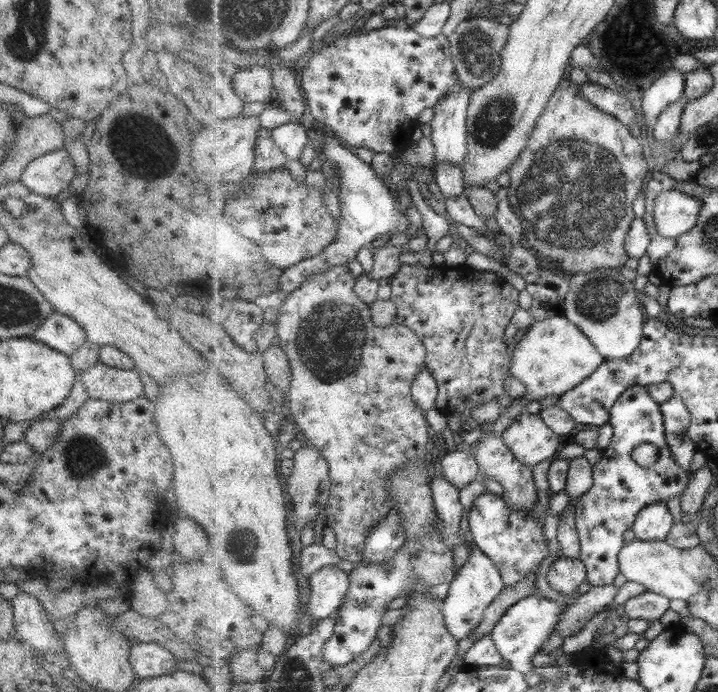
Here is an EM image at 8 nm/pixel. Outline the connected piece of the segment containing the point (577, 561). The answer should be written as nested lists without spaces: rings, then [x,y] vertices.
[[[557,558],[549,568],[547,582],[560,594],[573,594],[587,580],[586,564],[580,558]]]

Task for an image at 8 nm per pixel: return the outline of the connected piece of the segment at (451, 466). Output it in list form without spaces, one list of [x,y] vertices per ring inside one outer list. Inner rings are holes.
[[[443,451],[439,464],[443,478],[447,478],[458,490],[479,481],[479,463],[471,451]]]

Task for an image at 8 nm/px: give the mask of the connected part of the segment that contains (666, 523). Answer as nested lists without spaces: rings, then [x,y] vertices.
[[[657,503],[639,512],[633,530],[639,540],[666,541],[673,525],[673,514],[667,504]]]

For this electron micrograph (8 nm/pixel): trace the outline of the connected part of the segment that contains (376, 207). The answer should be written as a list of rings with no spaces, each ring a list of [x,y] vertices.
[[[317,124],[317,127],[321,128],[323,133],[323,153],[333,162],[334,172],[339,178],[339,193],[337,194],[340,206],[339,230],[337,240],[333,244],[329,244],[319,256],[313,256],[313,258],[284,269],[280,285],[285,294],[297,290],[307,278],[321,274],[327,268],[345,266],[345,264],[353,262],[357,258],[359,250],[369,246],[373,240],[384,237],[384,234],[407,232],[413,236],[415,231],[411,229],[411,222],[407,215],[401,214],[389,183],[381,182],[379,174],[371,168],[371,164],[363,162],[357,154],[351,154],[347,148],[343,148],[335,139],[335,135],[326,127],[321,124]]]

